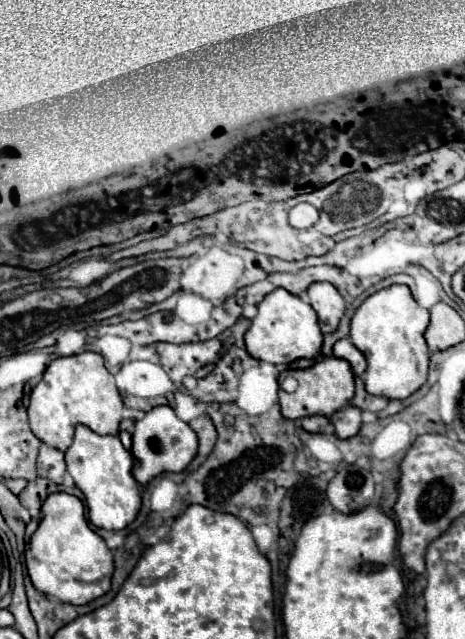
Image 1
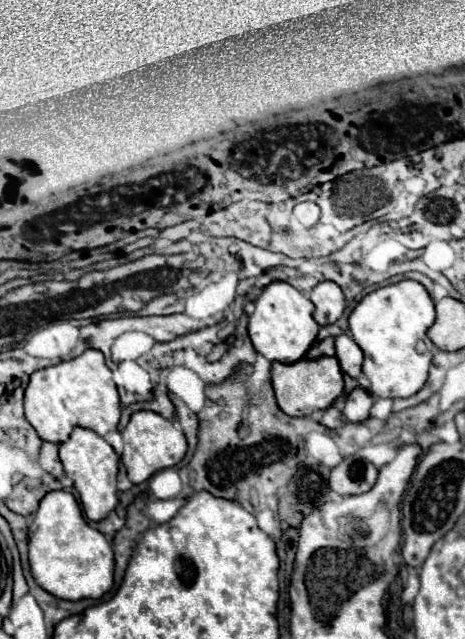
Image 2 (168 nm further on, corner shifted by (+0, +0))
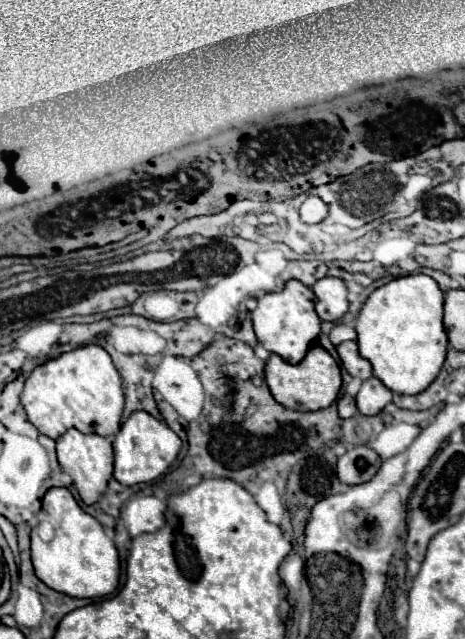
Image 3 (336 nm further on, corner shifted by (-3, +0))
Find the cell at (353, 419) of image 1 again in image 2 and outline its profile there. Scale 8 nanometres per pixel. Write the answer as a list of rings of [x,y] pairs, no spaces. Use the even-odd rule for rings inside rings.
[[[355,387],[347,395],[343,415],[347,421],[365,421],[369,417],[371,405],[373,405],[373,395],[363,387]]]

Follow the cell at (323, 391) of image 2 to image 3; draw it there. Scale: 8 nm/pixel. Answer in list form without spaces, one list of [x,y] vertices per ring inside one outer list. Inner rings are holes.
[[[312,347],[306,357],[292,365],[286,363],[280,355],[270,355],[270,359],[266,361],[266,383],[274,395],[274,399],[284,405],[286,409],[292,411],[318,411],[324,407],[330,407],[342,387],[342,377],[340,377],[340,367],[334,361],[334,357],[322,349],[322,347]]]

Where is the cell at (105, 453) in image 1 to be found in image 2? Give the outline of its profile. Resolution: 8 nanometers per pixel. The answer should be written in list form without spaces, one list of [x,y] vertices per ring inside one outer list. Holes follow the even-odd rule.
[[[75,427],[71,437],[59,445],[59,459],[63,463],[65,475],[73,479],[73,487],[81,497],[81,505],[87,519],[91,521],[105,519],[119,503],[119,491],[117,491],[119,455],[113,451],[113,447],[95,431]]]

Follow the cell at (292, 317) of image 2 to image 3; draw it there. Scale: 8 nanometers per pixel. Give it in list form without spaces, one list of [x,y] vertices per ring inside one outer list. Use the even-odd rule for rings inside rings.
[[[288,281],[282,291],[266,293],[258,299],[258,307],[252,311],[254,333],[270,353],[280,355],[288,363],[300,363],[306,351],[312,347],[320,333],[320,319],[314,311],[316,295],[300,281]]]

